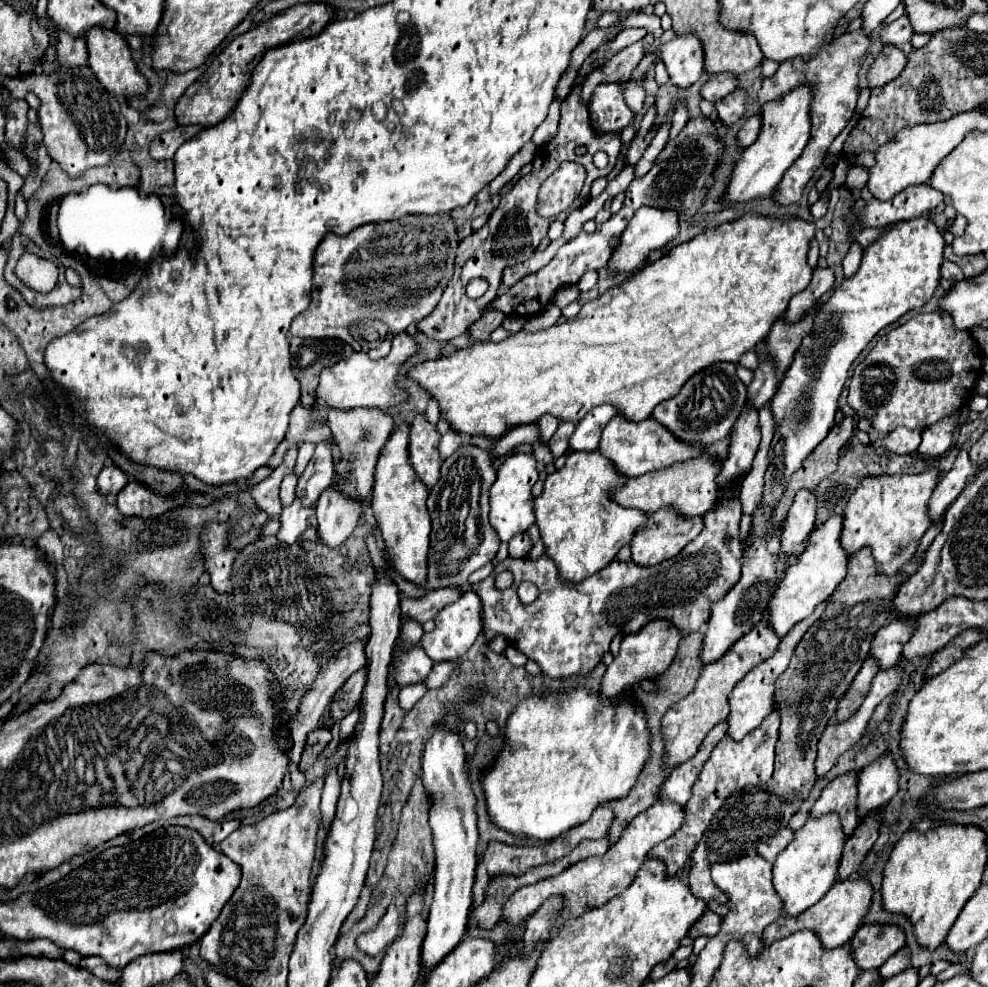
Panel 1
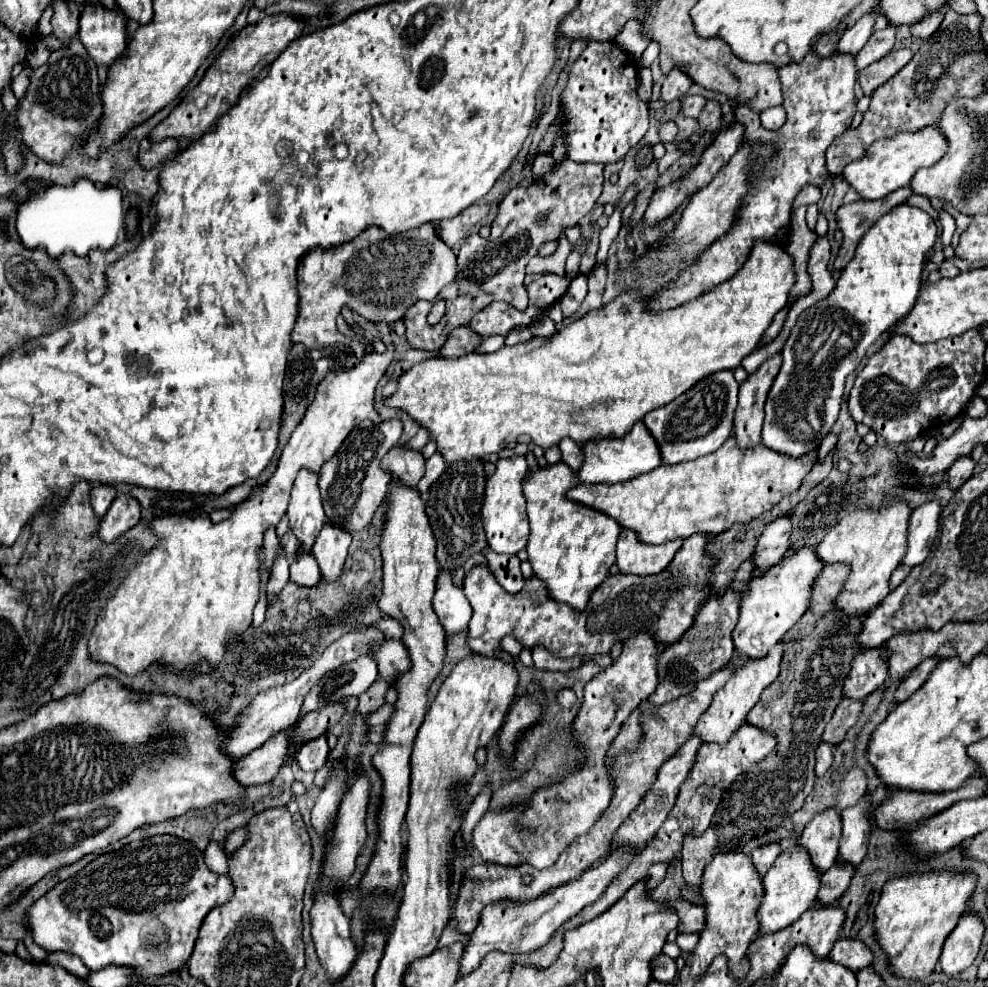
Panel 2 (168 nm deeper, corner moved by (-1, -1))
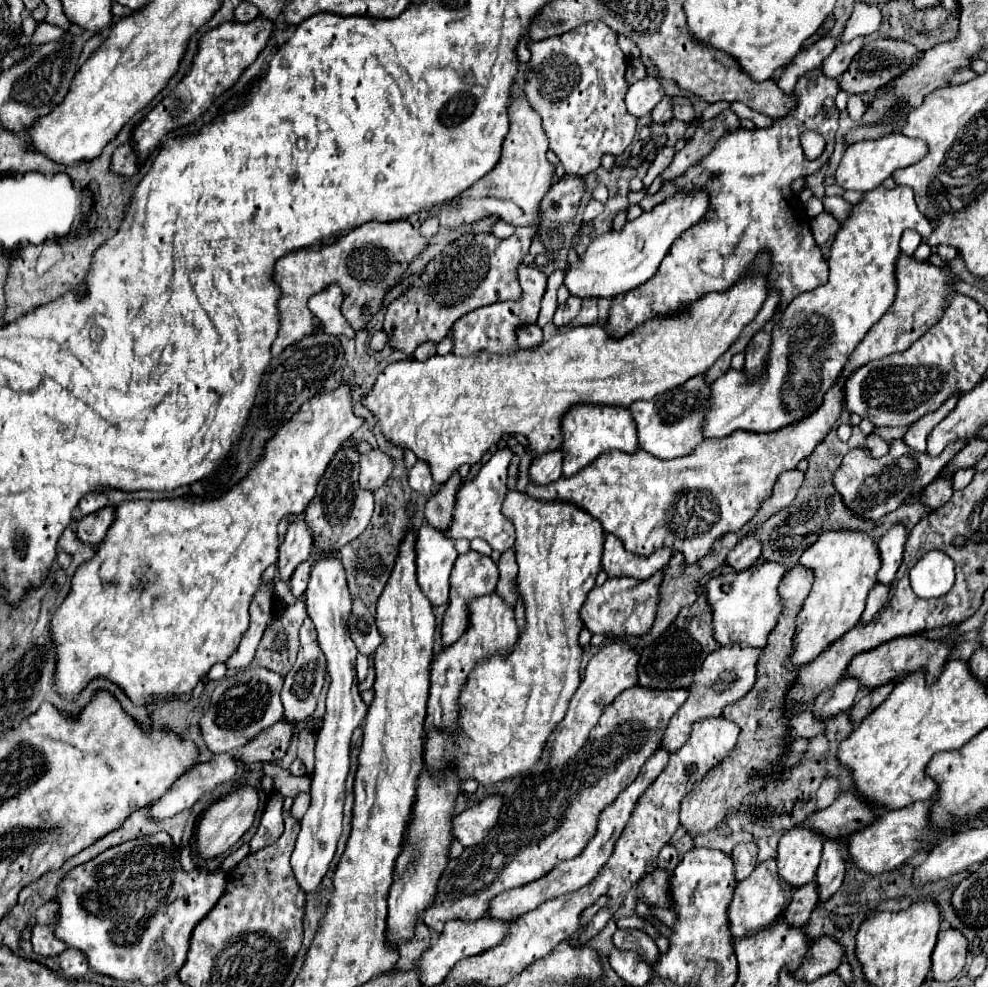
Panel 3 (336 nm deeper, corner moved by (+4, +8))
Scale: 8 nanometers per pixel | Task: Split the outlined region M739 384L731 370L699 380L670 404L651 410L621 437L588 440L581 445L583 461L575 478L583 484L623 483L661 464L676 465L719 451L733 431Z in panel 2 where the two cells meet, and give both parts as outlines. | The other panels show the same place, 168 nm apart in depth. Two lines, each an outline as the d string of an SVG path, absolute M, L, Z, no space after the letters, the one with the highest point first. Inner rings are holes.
M721 370L699 380L670 404L648 412L643 423L660 449L661 462L676 465L719 451L733 431L738 393L739 384L733 371Z
M643 421L636 422L632 430L621 437L588 440L588 443L581 447L583 461L575 478L583 484L623 483L626 480L634 479L635 476L651 472L663 464L660 459L660 449L653 440L653 436L645 428Z

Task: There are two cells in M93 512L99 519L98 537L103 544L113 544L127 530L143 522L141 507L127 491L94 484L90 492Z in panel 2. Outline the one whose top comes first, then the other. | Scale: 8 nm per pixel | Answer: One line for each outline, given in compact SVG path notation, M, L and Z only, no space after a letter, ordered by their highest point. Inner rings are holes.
M99 484L93 485L90 492L90 503L98 519L104 517L114 499L117 498L118 492L118 488L115 487L107 487Z
M120 491L104 517L99 519L98 537L103 544L113 544L117 538L143 520L136 497L132 497L127 491L124 494Z

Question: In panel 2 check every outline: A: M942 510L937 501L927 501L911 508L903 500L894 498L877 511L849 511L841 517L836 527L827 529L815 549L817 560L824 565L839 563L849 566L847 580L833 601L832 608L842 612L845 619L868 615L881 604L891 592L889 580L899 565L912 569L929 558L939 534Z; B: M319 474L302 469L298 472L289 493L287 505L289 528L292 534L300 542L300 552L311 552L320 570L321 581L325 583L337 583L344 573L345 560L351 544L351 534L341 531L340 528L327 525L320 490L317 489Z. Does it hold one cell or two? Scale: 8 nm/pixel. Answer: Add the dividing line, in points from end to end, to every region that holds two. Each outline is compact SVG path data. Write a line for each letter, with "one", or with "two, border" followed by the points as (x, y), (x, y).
A: two, border (913, 508), (907, 519), (906, 546), (899, 562), (900, 564)
B: two, border (326, 525), (319, 531), (311, 551)

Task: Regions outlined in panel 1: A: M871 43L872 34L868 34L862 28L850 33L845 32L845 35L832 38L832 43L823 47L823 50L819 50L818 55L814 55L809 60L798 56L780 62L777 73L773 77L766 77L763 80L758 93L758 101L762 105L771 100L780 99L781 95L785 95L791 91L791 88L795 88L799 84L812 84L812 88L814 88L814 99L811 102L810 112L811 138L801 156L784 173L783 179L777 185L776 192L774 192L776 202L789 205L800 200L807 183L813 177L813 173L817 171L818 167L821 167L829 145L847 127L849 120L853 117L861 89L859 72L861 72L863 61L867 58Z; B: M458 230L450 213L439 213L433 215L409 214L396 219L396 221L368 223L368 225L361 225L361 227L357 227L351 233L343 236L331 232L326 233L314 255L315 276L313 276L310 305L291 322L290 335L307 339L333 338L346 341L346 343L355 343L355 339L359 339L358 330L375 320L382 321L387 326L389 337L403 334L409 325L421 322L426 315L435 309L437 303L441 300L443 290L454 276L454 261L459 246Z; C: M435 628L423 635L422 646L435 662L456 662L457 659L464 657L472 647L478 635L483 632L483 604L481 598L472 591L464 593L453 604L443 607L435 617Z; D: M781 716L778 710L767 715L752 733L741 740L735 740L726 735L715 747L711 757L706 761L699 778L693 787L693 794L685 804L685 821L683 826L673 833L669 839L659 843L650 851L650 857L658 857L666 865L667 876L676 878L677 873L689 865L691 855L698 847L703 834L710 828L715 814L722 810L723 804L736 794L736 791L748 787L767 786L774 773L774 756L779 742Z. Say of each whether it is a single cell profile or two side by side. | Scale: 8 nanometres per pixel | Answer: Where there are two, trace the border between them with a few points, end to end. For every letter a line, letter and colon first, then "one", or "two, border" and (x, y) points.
A: one
B: one
C: one
D: one

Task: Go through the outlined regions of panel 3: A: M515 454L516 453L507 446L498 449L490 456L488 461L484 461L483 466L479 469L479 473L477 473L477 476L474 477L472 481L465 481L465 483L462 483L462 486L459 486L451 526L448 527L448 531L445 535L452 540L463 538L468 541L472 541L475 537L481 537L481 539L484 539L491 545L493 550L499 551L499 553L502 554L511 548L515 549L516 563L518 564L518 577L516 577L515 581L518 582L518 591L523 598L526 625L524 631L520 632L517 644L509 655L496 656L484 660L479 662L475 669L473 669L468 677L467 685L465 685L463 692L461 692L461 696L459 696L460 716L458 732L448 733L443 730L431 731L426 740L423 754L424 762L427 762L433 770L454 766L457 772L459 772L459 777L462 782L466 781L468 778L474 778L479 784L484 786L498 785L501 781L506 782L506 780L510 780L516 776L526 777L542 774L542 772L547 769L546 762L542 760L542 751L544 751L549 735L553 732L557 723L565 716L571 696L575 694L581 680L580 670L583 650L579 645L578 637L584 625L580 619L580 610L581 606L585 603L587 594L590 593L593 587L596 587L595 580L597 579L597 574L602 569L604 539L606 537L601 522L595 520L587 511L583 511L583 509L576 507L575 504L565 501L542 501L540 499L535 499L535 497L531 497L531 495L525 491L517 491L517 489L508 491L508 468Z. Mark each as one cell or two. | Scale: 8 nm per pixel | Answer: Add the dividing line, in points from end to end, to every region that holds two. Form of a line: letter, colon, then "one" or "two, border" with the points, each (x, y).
A: two, border (508, 491), (502, 501), (501, 510), (514, 525), (514, 547)

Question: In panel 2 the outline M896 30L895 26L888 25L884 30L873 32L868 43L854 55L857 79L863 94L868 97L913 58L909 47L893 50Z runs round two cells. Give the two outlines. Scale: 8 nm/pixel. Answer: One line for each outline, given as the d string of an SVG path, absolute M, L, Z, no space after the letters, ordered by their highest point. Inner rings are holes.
M888 25L888 28L872 33L872 36L868 39L868 43L854 55L854 63L857 71L868 67L872 62L880 60L888 52L891 52L897 40L896 30L895 26Z
M902 47L899 50L891 50L886 56L872 62L868 67L857 71L857 79L862 87L863 94L871 97L874 90L881 84L885 84L904 68L913 58L913 52L909 47Z

